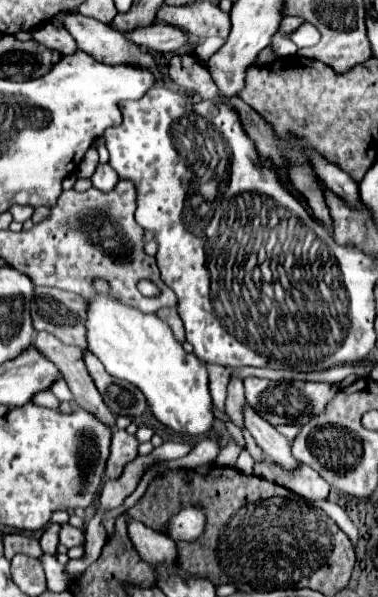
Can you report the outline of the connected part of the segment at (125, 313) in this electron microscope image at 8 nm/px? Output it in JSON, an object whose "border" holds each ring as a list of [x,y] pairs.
{"border":[[[97,280],[95,288],[97,296],[87,300],[89,350],[103,362],[111,376],[119,380],[125,378],[145,394],[149,410],[163,426],[191,436],[209,432],[213,428],[215,414],[205,364],[197,360],[195,354],[187,354],[183,350],[163,320],[119,304],[107,294],[107,284],[103,280]]]}

